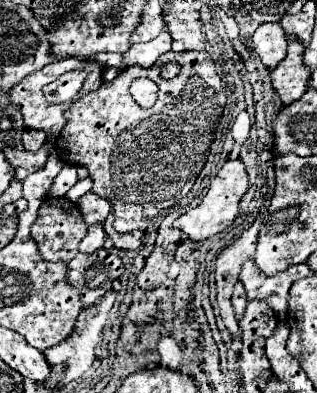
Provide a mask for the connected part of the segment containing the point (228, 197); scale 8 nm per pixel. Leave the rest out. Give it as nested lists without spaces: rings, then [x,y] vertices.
[[[241,159],[227,161],[221,167],[221,171],[211,179],[209,191],[203,197],[203,201],[197,207],[189,209],[185,215],[177,217],[175,223],[173,223],[173,227],[181,229],[183,233],[187,233],[193,241],[203,241],[203,239],[207,239],[207,237],[211,237],[215,233],[225,231],[235,221],[235,217],[239,213],[239,201],[247,193],[247,189],[249,189],[249,177],[247,177],[243,161]]]

